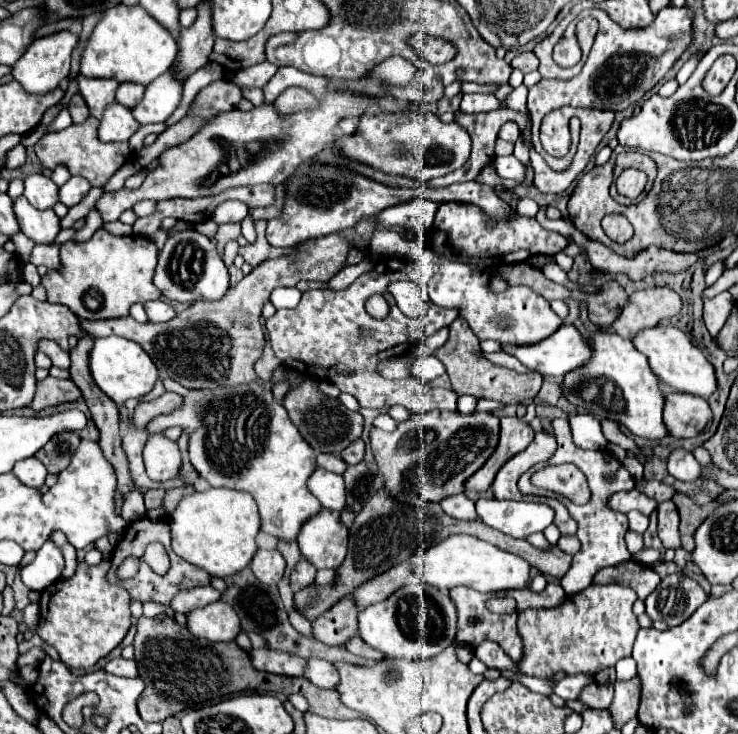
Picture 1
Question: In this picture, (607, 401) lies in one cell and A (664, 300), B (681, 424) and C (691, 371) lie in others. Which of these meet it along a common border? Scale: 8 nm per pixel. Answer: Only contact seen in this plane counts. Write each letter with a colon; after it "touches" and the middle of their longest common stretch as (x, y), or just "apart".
A: touches (618, 334)
B: touches (662, 414)
C: touches (648, 364)

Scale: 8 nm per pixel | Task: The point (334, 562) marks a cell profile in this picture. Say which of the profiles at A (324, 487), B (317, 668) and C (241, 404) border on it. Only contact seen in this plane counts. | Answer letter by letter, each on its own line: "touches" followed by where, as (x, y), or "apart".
A: touches (330, 509)
B: apart
C: touches (307, 520)

